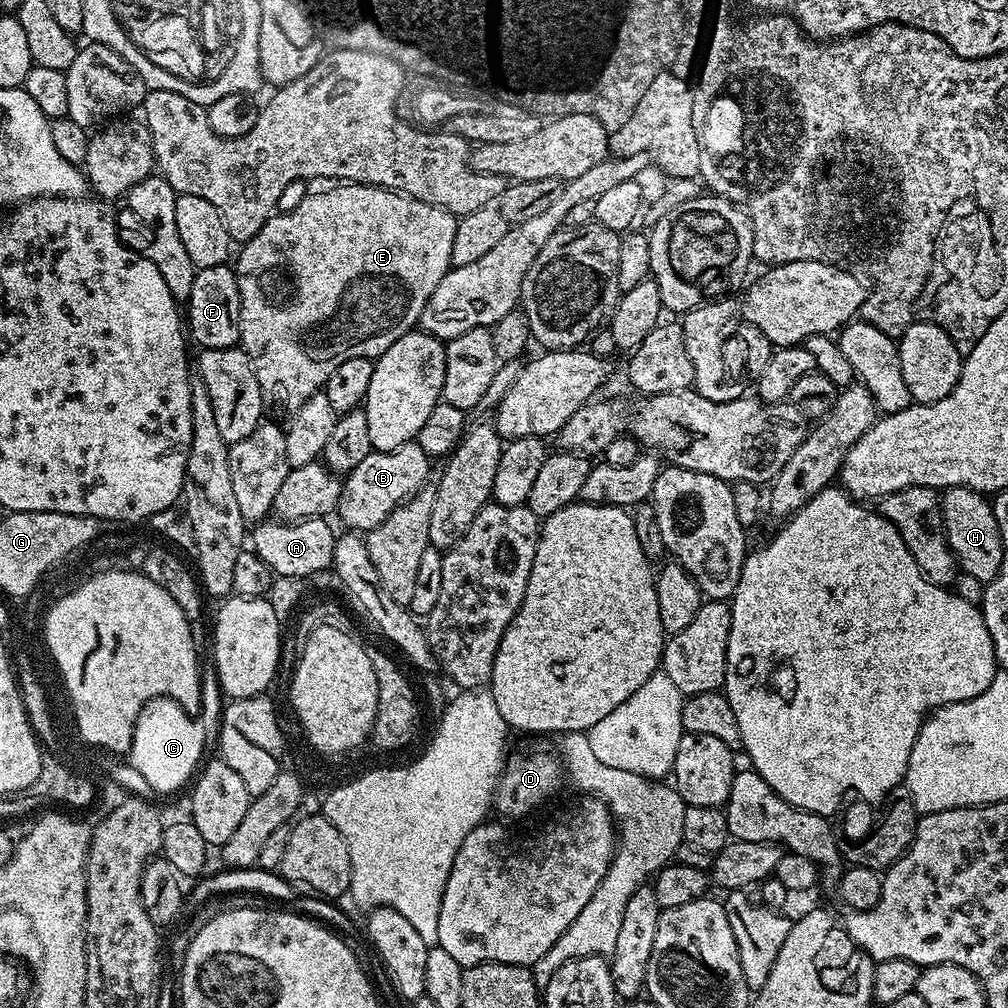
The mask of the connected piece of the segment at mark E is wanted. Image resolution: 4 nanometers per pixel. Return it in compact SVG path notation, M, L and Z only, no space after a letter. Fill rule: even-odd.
M340 182L335 186L328 186L325 192L316 192L305 200L300 200L289 212L277 211L269 216L268 221L254 234L254 238L243 241L240 257L234 263L236 281L238 282L238 294L240 295L240 344L245 354L252 359L252 369L258 378L262 389L269 401L277 400L288 414L296 412L306 398L310 398L315 392L321 391L325 382L342 366L342 362L350 362L350 358L366 358L375 361L398 338L402 338L407 332L413 331L419 325L420 315L430 302L430 294L442 282L442 278L453 267L452 246L456 233L457 217L445 208L439 208L433 204L427 204L421 200L415 200L413 196L405 196L403 192L394 192L391 188L375 188L373 184L354 184Z

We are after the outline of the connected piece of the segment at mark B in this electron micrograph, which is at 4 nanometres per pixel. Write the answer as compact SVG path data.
M416 442L404 444L393 452L372 451L354 470L343 477L340 501L336 512L348 530L367 534L387 518L399 504L415 496L424 487L428 476L430 458Z

